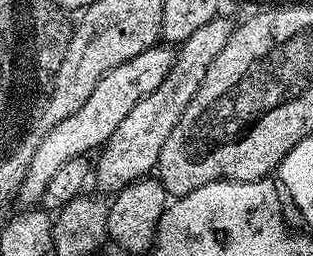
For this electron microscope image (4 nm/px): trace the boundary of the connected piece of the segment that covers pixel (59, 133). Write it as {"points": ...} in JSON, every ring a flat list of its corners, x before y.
{"points":[[155,44,97,77,89,98,77,105,72,116,57,121,53,129,37,144,39,154,32,164,34,169,28,175,24,192,18,196,21,203,39,203,43,199,46,184,50,182,50,176,54,176,54,172,58,172,62,164,66,164,72,158,87,155,87,150,95,151,110,140,114,128,118,128,118,124,122,124,122,120,130,116,130,108,134,108,134,104,150,96,150,92,154,92,158,84,166,80,174,61,173,51,167,49,171,50,167,45]]}

